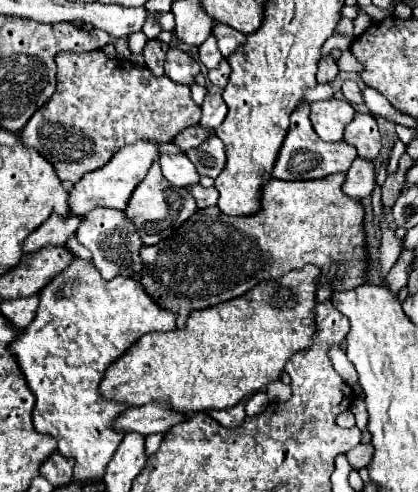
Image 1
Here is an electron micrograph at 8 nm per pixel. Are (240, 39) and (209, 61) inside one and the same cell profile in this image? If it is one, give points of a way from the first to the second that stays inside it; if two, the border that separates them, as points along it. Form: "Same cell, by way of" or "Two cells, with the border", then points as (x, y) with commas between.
Two cells, with the border (213, 31), (213, 35), (217, 38), (218, 48), (222, 53), (223, 59)

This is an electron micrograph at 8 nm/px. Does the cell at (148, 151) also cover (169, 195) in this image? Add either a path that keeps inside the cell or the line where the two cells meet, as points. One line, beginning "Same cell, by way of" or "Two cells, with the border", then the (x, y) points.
Two cells, with the border (125, 211), (136, 186), (147, 176), (150, 166), (154, 162), (159, 161)

